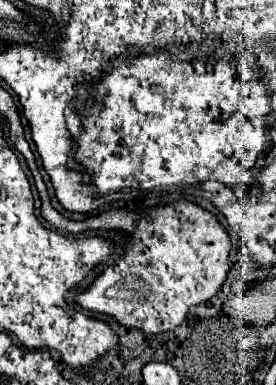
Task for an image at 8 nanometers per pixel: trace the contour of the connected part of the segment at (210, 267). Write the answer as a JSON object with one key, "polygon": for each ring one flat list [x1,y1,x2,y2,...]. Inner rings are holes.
{"polygon":[[177,200,153,206,141,214,125,256,117,266,103,270,89,290,77,296,77,302,149,334,173,330,185,320,191,306,207,302,219,292,229,274,231,248,231,238,217,216,199,204]]}

